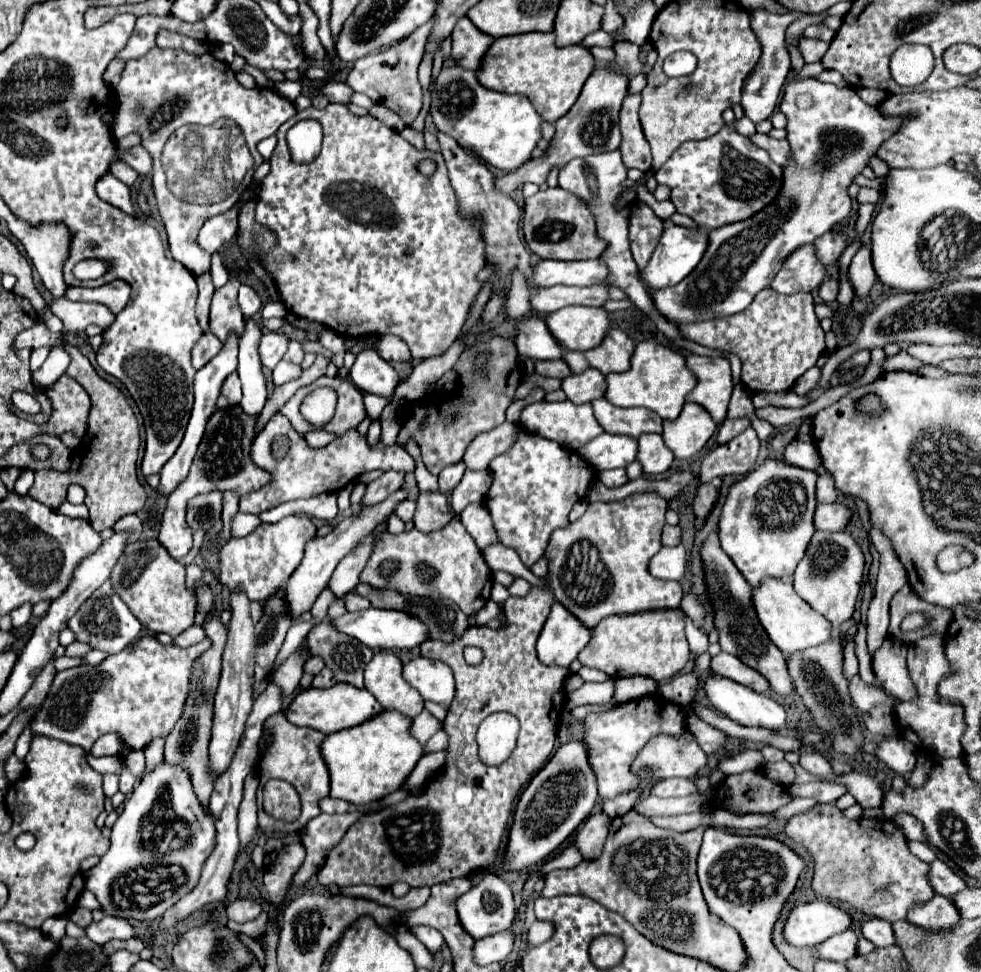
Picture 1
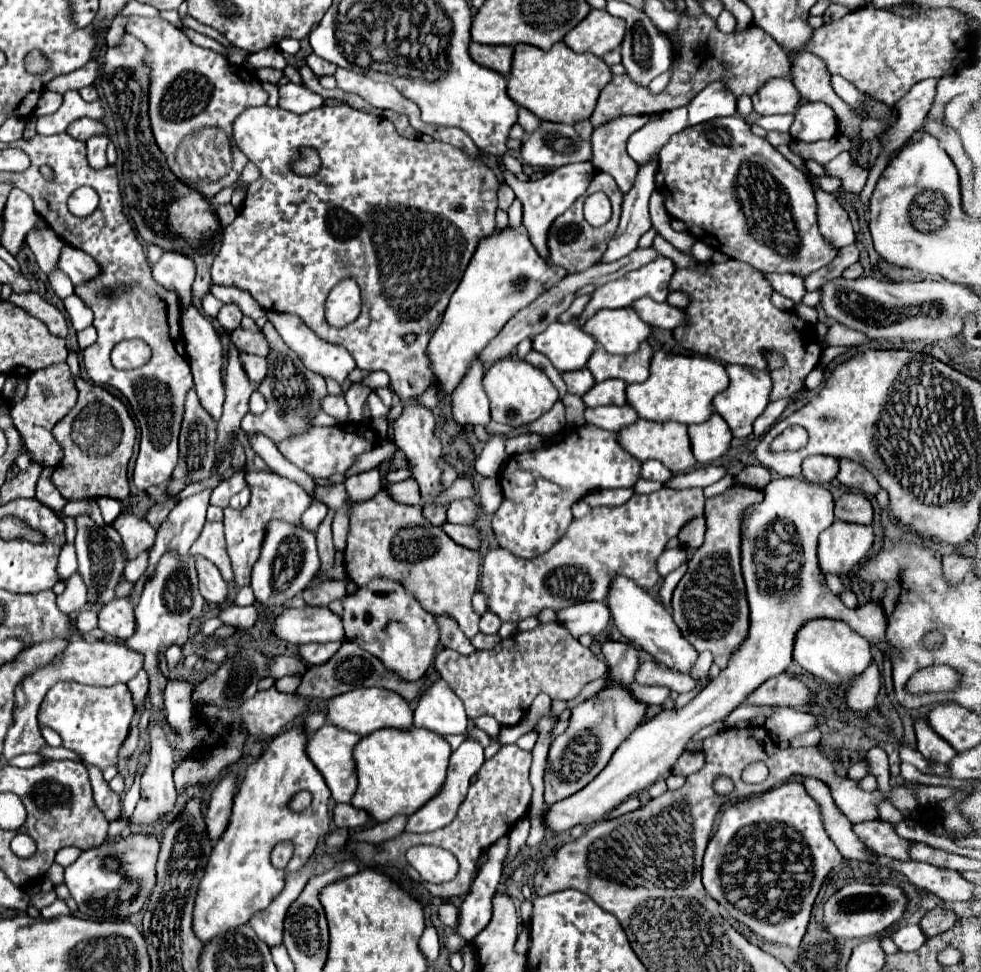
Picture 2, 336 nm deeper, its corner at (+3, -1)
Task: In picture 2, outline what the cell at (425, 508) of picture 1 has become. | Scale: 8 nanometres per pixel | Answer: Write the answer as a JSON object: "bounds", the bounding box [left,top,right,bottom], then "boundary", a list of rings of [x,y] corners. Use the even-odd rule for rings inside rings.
{"bounds":[440,521,480,549],"boundary":[[[450,521],[442,523],[440,527],[442,527],[442,531],[448,533],[458,545],[464,545],[464,547],[468,547],[468,549],[478,549],[480,537],[478,537],[478,531],[476,531],[474,527],[470,527],[470,525],[454,525],[454,523],[450,523]]]}

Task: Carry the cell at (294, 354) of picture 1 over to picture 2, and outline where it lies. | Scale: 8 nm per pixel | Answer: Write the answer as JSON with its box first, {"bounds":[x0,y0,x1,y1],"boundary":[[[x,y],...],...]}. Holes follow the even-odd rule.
{"bounds":[232,317,270,357],"boundary":[[[244,317],[242,323],[238,325],[238,329],[234,329],[232,341],[240,351],[250,353],[250,355],[268,357],[268,353],[270,353],[270,345],[266,345],[266,337],[264,337],[262,329],[250,317]]]}

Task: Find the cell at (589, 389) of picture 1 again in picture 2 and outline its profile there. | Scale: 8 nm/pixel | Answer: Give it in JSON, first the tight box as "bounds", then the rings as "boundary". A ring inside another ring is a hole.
{"bounds":[582,379,626,407],"boundary":[[[606,379],[594,385],[590,393],[582,395],[586,407],[600,407],[600,405],[624,405],[626,403],[626,383],[622,379]]]}

